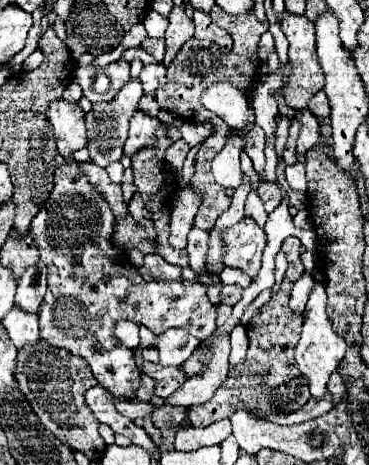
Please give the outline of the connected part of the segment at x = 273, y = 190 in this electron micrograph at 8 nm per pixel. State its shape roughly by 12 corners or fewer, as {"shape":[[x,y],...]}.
{"shape":[[261,183],[265,211],[271,213],[281,205],[283,191],[277,183]]}

